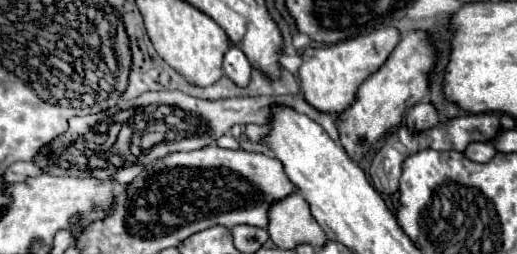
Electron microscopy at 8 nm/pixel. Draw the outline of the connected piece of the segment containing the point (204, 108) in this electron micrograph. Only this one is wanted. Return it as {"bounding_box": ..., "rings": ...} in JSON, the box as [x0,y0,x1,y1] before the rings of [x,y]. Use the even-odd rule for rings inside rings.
{"bounding_box":[129,92,339,154],"rings":[[[145,92],[143,96],[139,96],[137,100],[129,102],[131,106],[149,106],[149,104],[167,104],[167,106],[177,106],[181,110],[187,110],[187,112],[193,112],[197,114],[199,118],[203,118],[207,122],[207,132],[201,134],[201,136],[187,136],[185,140],[181,142],[167,142],[167,154],[171,152],[187,152],[187,150],[199,150],[199,148],[205,148],[209,144],[215,144],[217,138],[221,138],[233,124],[269,124],[271,122],[271,106],[289,106],[301,114],[307,114],[309,118],[313,118],[315,122],[319,122],[325,132],[335,140],[339,142],[339,132],[337,132],[337,126],[335,126],[335,116],[333,114],[327,114],[327,112],[319,112],[315,110],[311,104],[305,102],[303,96],[275,96],[275,98],[269,98],[269,96],[261,96],[261,98],[229,98],[229,100],[215,100],[215,102],[209,102],[209,100],[199,100],[199,98],[193,98],[193,96],[187,96],[183,92]]]}

